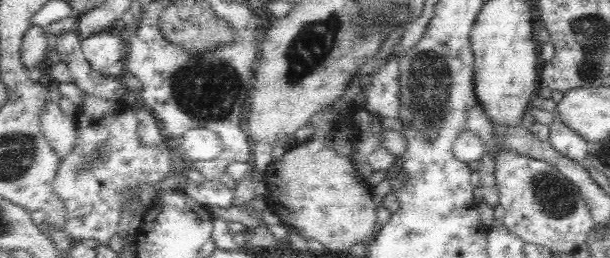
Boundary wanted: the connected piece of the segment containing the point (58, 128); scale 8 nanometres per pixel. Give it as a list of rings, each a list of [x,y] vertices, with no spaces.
[[[47,102],[40,117],[40,128],[60,160],[73,152],[77,142],[77,128],[63,113],[58,102]]]

